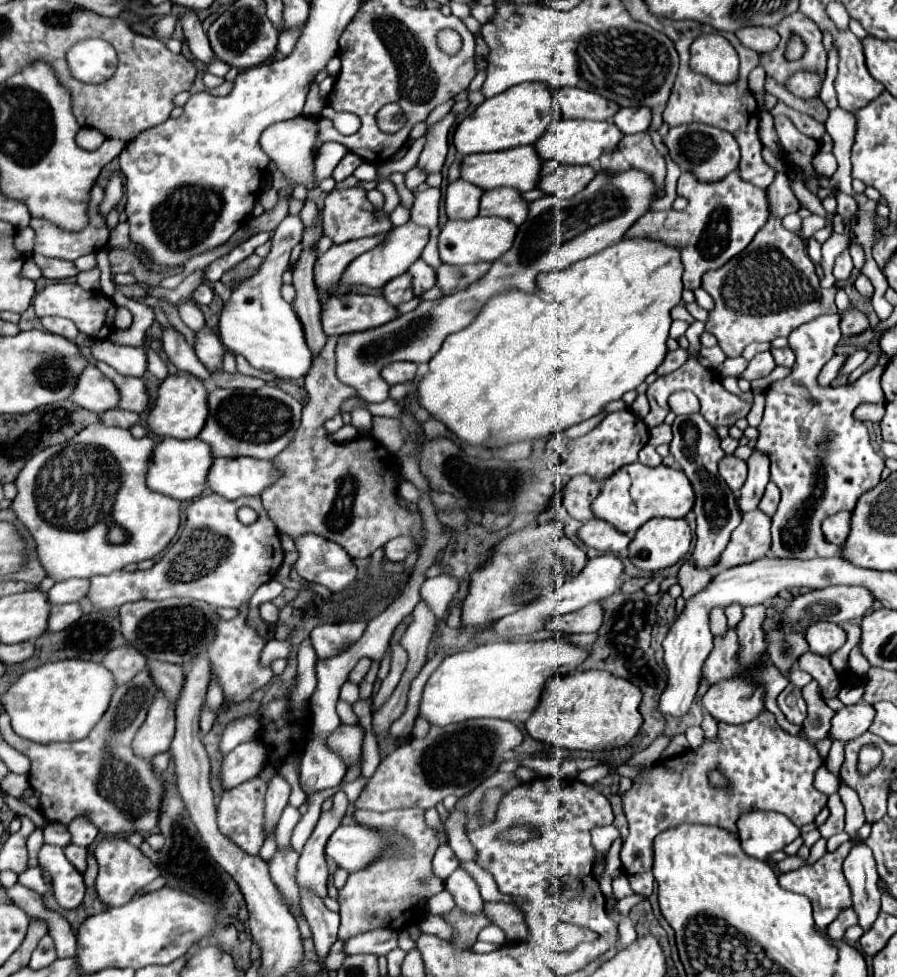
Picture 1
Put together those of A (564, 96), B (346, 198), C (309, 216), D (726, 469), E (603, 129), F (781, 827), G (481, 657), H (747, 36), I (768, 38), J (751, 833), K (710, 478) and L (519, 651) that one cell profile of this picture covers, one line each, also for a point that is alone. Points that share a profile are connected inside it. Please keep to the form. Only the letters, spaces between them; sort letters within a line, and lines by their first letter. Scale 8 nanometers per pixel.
A
B
C
D
E
F J
G L
H I
K

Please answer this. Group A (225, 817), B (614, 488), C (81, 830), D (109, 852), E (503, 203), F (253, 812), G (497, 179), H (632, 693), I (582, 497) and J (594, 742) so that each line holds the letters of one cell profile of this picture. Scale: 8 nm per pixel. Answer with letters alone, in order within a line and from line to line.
A F
B
C
D
E
G
H J
I

